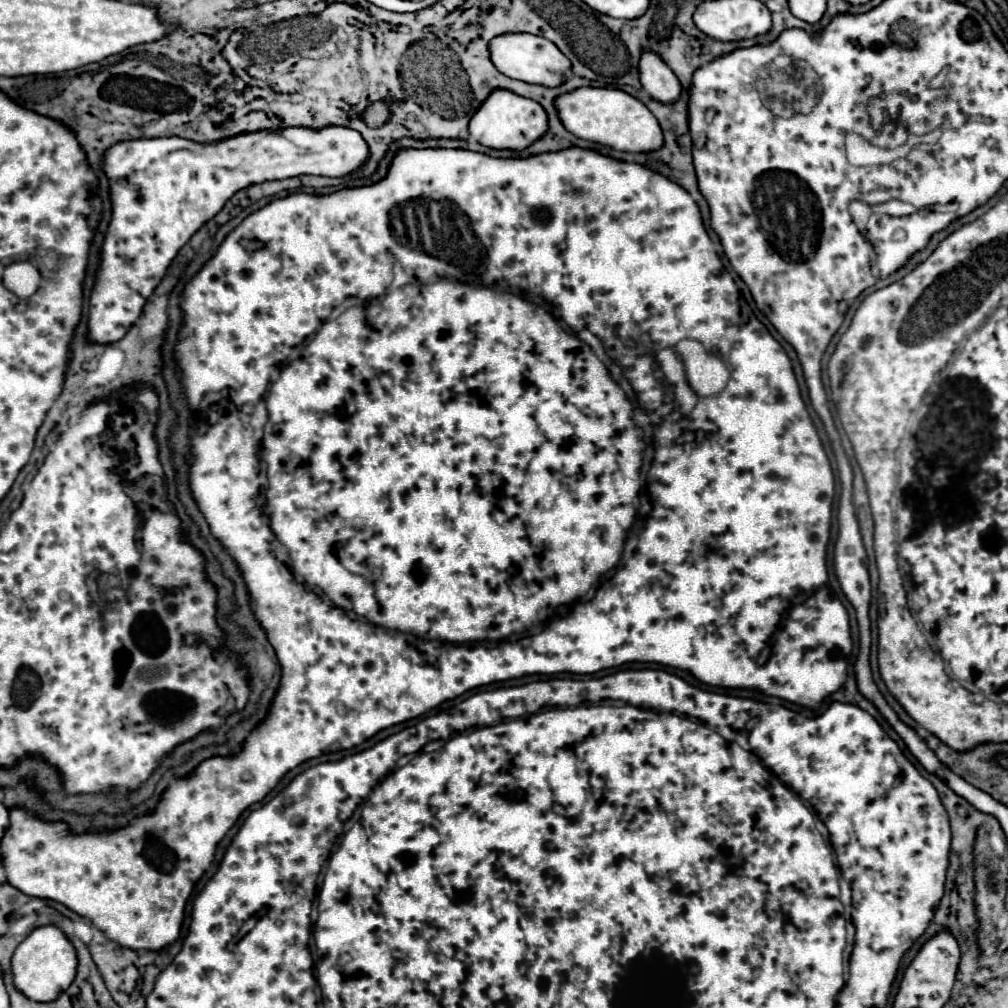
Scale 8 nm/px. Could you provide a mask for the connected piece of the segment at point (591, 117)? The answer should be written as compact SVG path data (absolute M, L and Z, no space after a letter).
M579 87L553 99L559 119L567 131L579 139L611 145L619 151L655 151L663 145L663 133L653 113L633 95L613 87Z

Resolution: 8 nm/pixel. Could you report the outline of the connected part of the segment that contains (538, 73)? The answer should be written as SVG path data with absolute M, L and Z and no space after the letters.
M505 33L497 35L489 41L489 55L493 59L493 65L507 77L527 81L527 83L539 83L547 87L557 87L563 83L565 73L571 69L569 59L557 49L555 43L551 43L545 37L531 35L531 33Z

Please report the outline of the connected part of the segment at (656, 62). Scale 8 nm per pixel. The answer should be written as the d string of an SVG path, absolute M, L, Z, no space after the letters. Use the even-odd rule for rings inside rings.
M643 49L639 59L639 79L643 89L657 101L673 103L681 93L681 85L669 65L653 49Z

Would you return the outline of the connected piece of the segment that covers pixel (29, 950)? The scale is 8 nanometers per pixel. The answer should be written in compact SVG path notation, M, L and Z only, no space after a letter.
M43 925L29 933L29 937L15 949L11 959L15 987L33 1001L57 999L75 979L77 953L67 935L55 925Z

